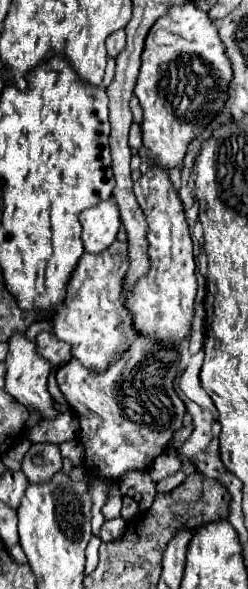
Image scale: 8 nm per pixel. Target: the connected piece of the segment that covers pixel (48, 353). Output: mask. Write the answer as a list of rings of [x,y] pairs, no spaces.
[[[39,332],[35,342],[37,342],[37,354],[41,354],[41,358],[49,360],[51,364],[63,366],[69,362],[71,348],[69,348],[69,344],[57,340],[57,336],[53,336],[49,332]]]

